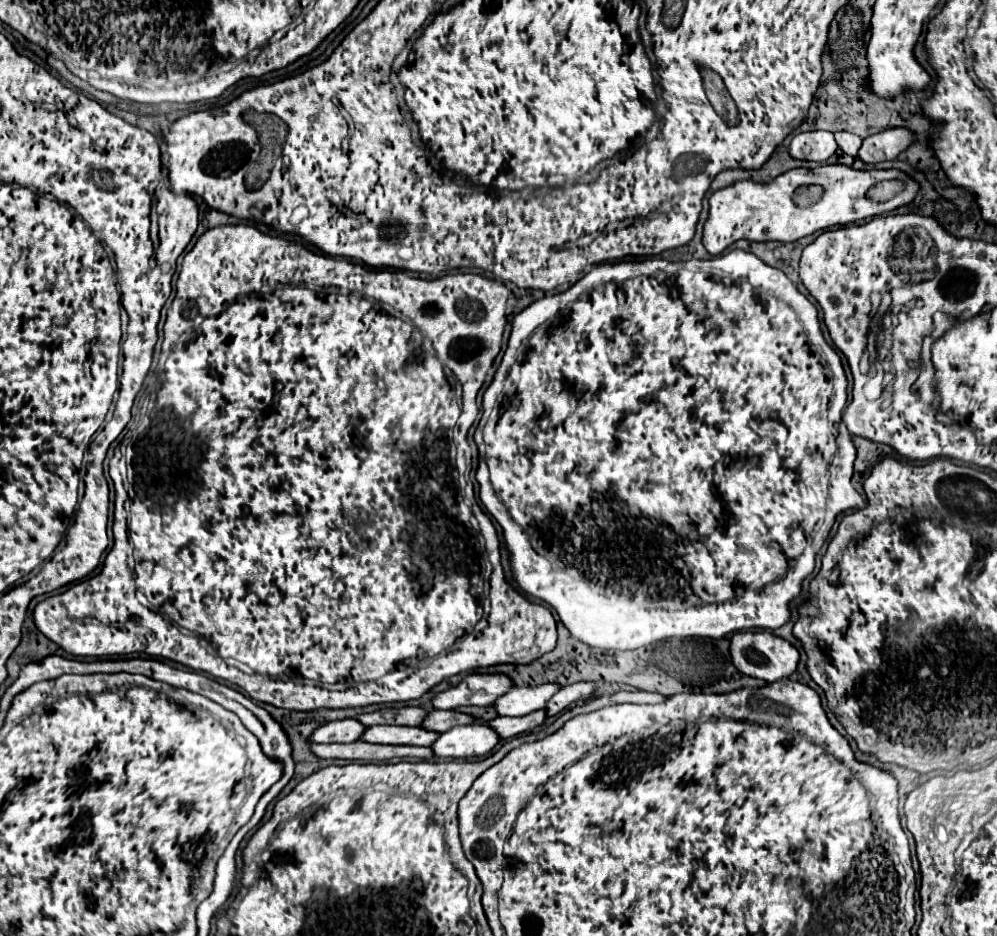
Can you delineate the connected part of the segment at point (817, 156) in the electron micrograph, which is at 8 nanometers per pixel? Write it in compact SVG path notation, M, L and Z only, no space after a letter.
M800 132L790 142L790 156L796 160L810 160L810 162L826 162L836 152L836 140L832 132Z

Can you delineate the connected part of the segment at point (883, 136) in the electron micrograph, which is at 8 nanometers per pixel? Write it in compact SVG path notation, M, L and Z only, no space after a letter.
M904 128L884 130L864 140L864 144L858 150L858 158L866 164L894 160L902 150L906 150L906 146L908 146L908 132L904 132Z

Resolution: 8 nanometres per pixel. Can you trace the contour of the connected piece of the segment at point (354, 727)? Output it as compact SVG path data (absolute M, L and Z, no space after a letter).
M354 718L334 720L334 722L326 722L320 728L316 728L308 740L316 742L316 744L324 744L324 742L356 742L360 732L364 732L364 726Z

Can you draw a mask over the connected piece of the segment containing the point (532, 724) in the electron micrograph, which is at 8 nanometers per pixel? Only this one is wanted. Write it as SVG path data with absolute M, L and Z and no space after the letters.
M536 710L536 712L532 712L532 714L528 714L528 716L520 716L520 718L502 718L502 716L498 716L498 718L490 720L488 726L490 726L502 740L506 740L506 738L514 738L514 736L520 736L520 734L524 734L524 732L534 730L534 728L540 726L544 720L546 720L546 712L544 712L544 710Z

